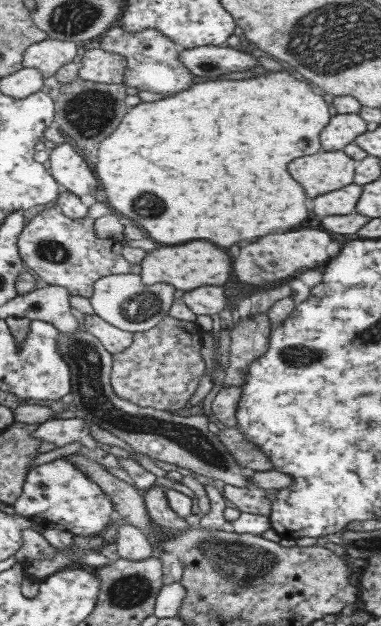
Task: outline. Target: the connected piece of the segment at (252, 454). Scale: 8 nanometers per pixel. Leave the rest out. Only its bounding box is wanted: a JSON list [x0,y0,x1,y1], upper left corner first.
[215,427,271,471]

